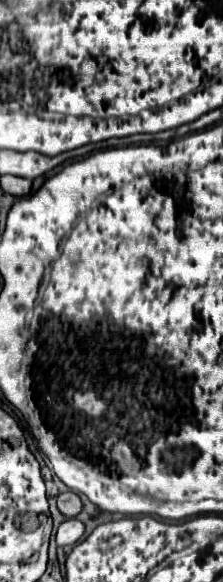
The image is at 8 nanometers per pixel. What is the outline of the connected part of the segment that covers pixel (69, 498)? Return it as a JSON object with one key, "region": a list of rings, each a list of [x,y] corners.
{"region":[[[64,492],[58,496],[58,510],[66,516],[66,518],[74,518],[80,514],[82,510],[82,502],[78,498],[78,494],[74,492]]]}

